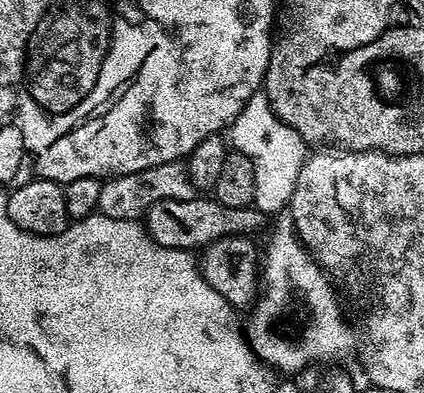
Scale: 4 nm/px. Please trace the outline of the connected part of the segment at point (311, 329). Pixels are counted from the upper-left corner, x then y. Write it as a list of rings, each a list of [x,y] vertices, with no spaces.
[[[280,219],[284,220],[278,221],[273,226],[268,249],[265,252],[263,249],[262,252],[262,291],[251,309],[252,321],[246,324],[246,332],[250,337],[253,352],[267,367],[277,373],[295,374],[317,362],[340,362],[343,356],[351,354],[356,340],[358,344],[358,336],[352,333],[351,326],[344,321],[345,309],[338,299],[333,281],[324,275],[323,268],[309,256],[308,249],[301,244],[291,219]]]

